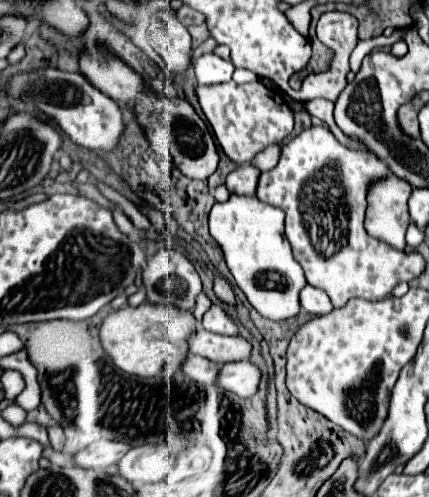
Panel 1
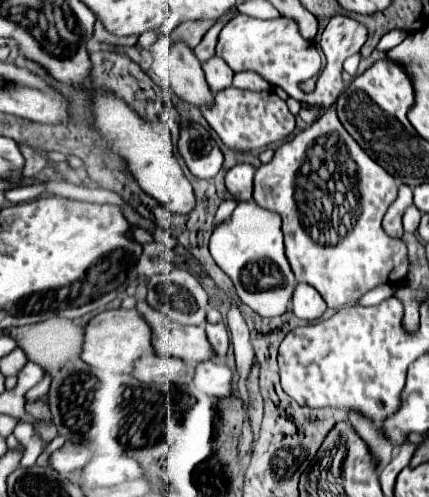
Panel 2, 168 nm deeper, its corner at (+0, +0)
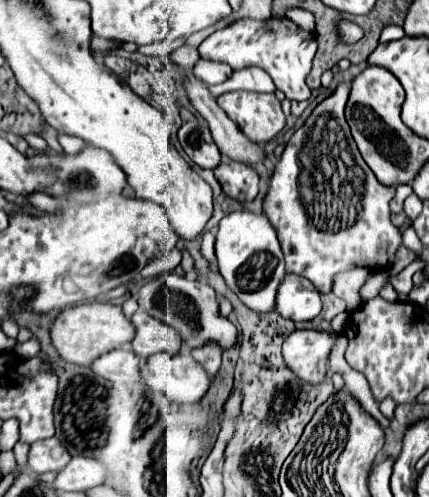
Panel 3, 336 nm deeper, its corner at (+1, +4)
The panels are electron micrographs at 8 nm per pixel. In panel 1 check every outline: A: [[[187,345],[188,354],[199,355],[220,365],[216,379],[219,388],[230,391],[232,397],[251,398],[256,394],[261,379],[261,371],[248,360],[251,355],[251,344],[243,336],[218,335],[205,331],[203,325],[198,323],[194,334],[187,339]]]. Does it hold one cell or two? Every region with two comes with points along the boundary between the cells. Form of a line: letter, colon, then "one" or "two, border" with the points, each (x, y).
A: two, border (247, 360), (233, 360), (223, 362), (220, 365)

